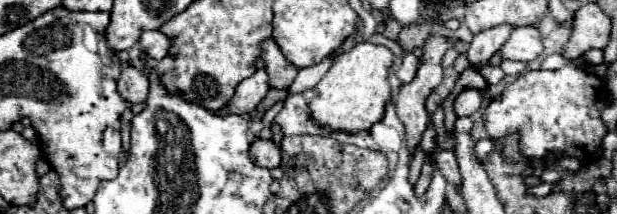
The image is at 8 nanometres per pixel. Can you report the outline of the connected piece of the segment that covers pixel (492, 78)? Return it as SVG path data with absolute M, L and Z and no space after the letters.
M483 64L477 68L481 72L481 76L487 80L487 84L499 84L505 78L505 72L499 66L491 66L491 64Z

